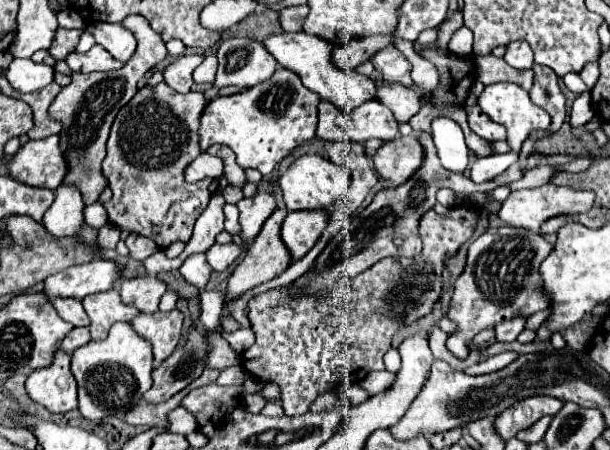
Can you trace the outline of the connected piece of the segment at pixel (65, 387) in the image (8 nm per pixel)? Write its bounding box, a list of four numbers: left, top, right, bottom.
[25,349,77,413]

